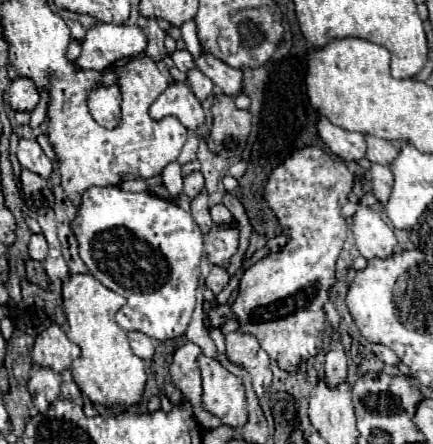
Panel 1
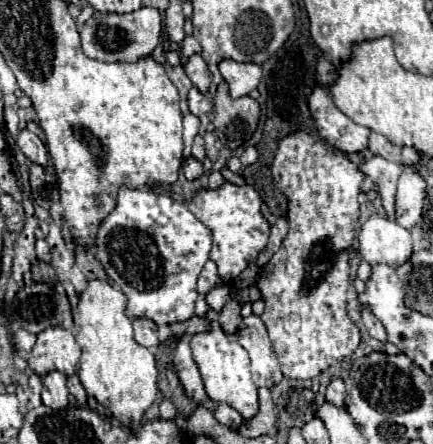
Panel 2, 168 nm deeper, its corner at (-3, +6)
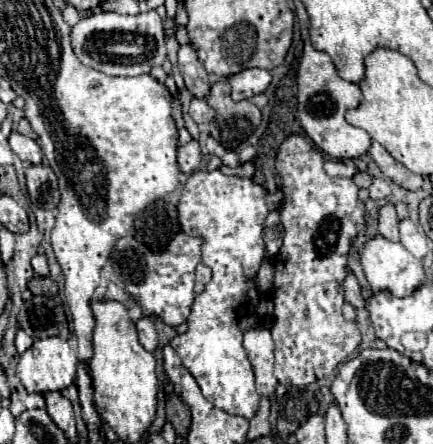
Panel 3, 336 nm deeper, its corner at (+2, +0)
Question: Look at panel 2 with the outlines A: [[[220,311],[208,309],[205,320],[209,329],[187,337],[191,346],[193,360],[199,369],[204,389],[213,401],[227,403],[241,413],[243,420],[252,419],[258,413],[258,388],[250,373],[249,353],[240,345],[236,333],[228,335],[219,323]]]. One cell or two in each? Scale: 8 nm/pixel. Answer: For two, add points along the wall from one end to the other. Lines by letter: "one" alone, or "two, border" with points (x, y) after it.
A: one

